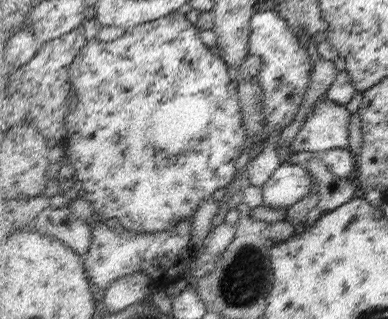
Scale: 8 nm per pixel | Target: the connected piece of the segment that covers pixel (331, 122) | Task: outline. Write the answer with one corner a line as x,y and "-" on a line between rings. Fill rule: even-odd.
330,99
320,101
292,143
294,152
328,153
350,147
350,109

